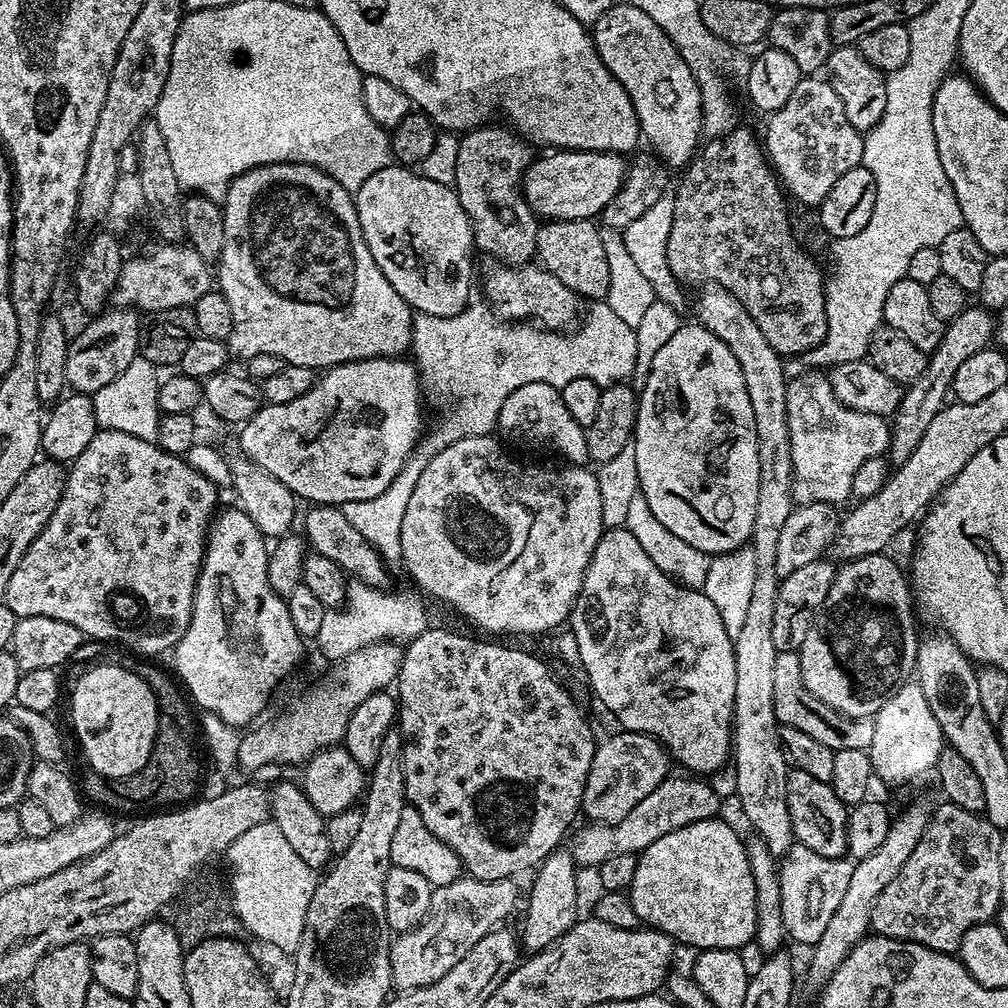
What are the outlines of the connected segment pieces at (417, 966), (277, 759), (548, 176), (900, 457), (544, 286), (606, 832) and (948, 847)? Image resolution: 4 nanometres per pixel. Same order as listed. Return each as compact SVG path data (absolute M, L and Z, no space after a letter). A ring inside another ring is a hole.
M464 874L460 879L441 888L432 889L430 910L416 928L401 932L393 939L390 950L392 987L400 992L438 982L466 954L479 939L499 929L516 904L518 889L513 880L482 881Z
M385 642L354 650L354 654L333 663L332 673L317 688L310 689L289 712L282 713L276 721L257 723L241 735L237 752L239 767L252 772L263 764L300 766L311 756L317 756L323 748L337 747L346 734L350 714L354 714L354 710L358 710L358 706L362 706L370 694L383 692L395 685L400 672L401 655L399 643Z
M552 150L549 156L537 155L532 165L524 171L522 191L524 200L537 217L550 220L592 220L603 213L606 205L612 201L614 194L623 186L626 179L625 157L615 152L569 152Z
M983 306L972 307L965 307L962 314L945 323L942 342L938 342L936 349L929 355L926 370L922 370L920 377L903 389L901 402L890 417L886 455L893 465L899 466L902 462L906 462L906 458L910 458L910 454L914 454L914 449L918 446L918 442L922 442L930 422L934 422L936 415L946 406L944 395L946 397L949 395L954 374L958 374L958 366L962 366L966 358L978 354L978 350L989 347L993 343L993 313Z
M529 262L519 266L492 268L484 280L484 296L493 312L501 320L531 322L549 330L568 330L581 319L581 297L570 286L564 286L542 266Z
M669 774L656 787L654 794L646 794L646 798L642 798L642 802L638 802L638 806L634 806L634 810L626 814L626 818L622 818L622 822L617 824L588 822L585 823L585 828L577 827L570 836L570 851L577 865L581 869L595 869L611 856L627 852L633 854L644 852L646 846L650 846L650 842L658 842L662 834L682 830L682 826L690 826L694 822L717 819L721 815L722 799L712 789L711 783L692 774L680 775L684 776Z
M944 802L941 803L941 808L938 807L933 811L932 817L928 819L928 825L926 826L926 830L922 834L922 838L918 842L918 846L914 846L914 854L910 854L910 858L906 858L906 866L902 866L902 870L898 870L898 874L894 879L888 883L886 886L886 890L882 890L882 894L878 894L878 898L874 902L874 906L872 907L872 927L871 931L875 933L877 936L889 936L890 938L898 938L899 940L905 940L906 942L918 942L922 946L926 946L930 950L938 950L939 952L947 952L949 954L955 953L957 949L959 949L960 943L962 942L962 938L966 934L966 930L970 930L976 924L982 924L988 921L991 921L993 917L995 917L997 910L1001 908L1002 901L1000 895L1002 894L1002 873L1000 867L998 867L998 850L1000 849L1000 837L1002 835L1001 829L995 828L990 821L988 821L987 816L979 813L979 812L971 812L970 810L962 810L962 806L954 806L953 804Z

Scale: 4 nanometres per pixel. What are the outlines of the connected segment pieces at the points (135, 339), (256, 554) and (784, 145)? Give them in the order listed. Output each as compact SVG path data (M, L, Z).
M113 307L112 312L108 311L101 311L95 318L89 319L92 321L77 336L75 333L71 337L66 354L66 382L73 393L92 394L97 388L106 386L106 382L114 382L114 378L118 378L118 374L122 374L122 370L126 370L126 366L130 366L130 362L134 362L139 353L142 335L140 316L131 307Z
M232 506L229 512L223 512L213 519L206 537L204 561L192 603L192 616L174 644L174 672L197 709L212 712L233 726L248 726L267 706L272 691L295 670L296 663L304 652L305 641L298 634L294 622L290 622L287 599L278 595L268 584L270 548L266 537L239 507Z
M801 78L794 86L794 94L777 112L767 117L768 129L762 132L762 145L772 168L775 169L781 185L787 193L800 204L819 206L830 194L834 182L847 174L849 170L861 167L864 158L864 136L846 119L846 109L842 107L842 98L834 94L834 86L827 79Z

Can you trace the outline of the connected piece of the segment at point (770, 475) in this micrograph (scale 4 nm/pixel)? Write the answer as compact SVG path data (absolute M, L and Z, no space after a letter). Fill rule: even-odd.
M709 287L700 296L696 308L700 311L699 323L718 334L726 346L738 358L738 366L742 366L742 378L746 378L746 390L750 394L750 406L754 406L754 422L758 434L758 466L760 467L760 485L758 486L758 506L754 510L754 530L750 547L754 552L755 571L754 590L751 591L750 606L746 611L746 622L734 639L736 649L736 681L734 682L734 706L732 707L732 722L734 725L734 771L737 778L735 799L740 800L740 808L753 828L755 835L763 842L770 854L782 858L794 843L792 827L790 826L790 806L786 806L786 778L790 771L782 748L778 746L776 715L774 714L774 662L776 647L774 646L774 602L780 589L781 577L776 574L776 559L778 558L778 537L782 534L782 526L786 518L790 518L794 507L792 499L792 455L790 454L790 430L788 429L788 411L786 410L786 390L789 377L784 376L785 361L775 352L774 347L766 342L766 337L758 330L757 323L746 312L738 298L726 289Z

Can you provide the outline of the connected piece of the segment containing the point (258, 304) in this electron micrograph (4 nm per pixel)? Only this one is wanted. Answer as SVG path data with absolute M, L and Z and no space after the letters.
M263 164L243 172L234 178L228 186L228 192L222 201L224 213L224 249L214 268L214 276L218 281L218 290L230 302L230 310L234 314L234 330L226 342L228 351L233 357L241 356L246 362L254 358L254 354L274 354L282 358L285 364L306 366L313 370L327 370L335 364L345 364L355 360L369 360L379 356L400 358L412 347L413 309L394 290L394 286L378 270L378 262L374 262L374 254L370 254L370 246L366 246L362 226L358 222L356 202L353 193L346 191L330 174L309 164Z

